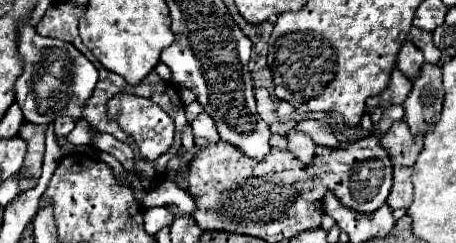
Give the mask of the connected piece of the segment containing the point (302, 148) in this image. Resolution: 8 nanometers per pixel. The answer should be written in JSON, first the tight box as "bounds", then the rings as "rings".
{"bounds":[287,129,315,165],"rings":[[[291,129],[287,133],[289,139],[289,151],[303,163],[303,165],[311,165],[313,157],[315,157],[315,143],[311,137],[307,137],[305,133],[299,133],[295,129]]]}

